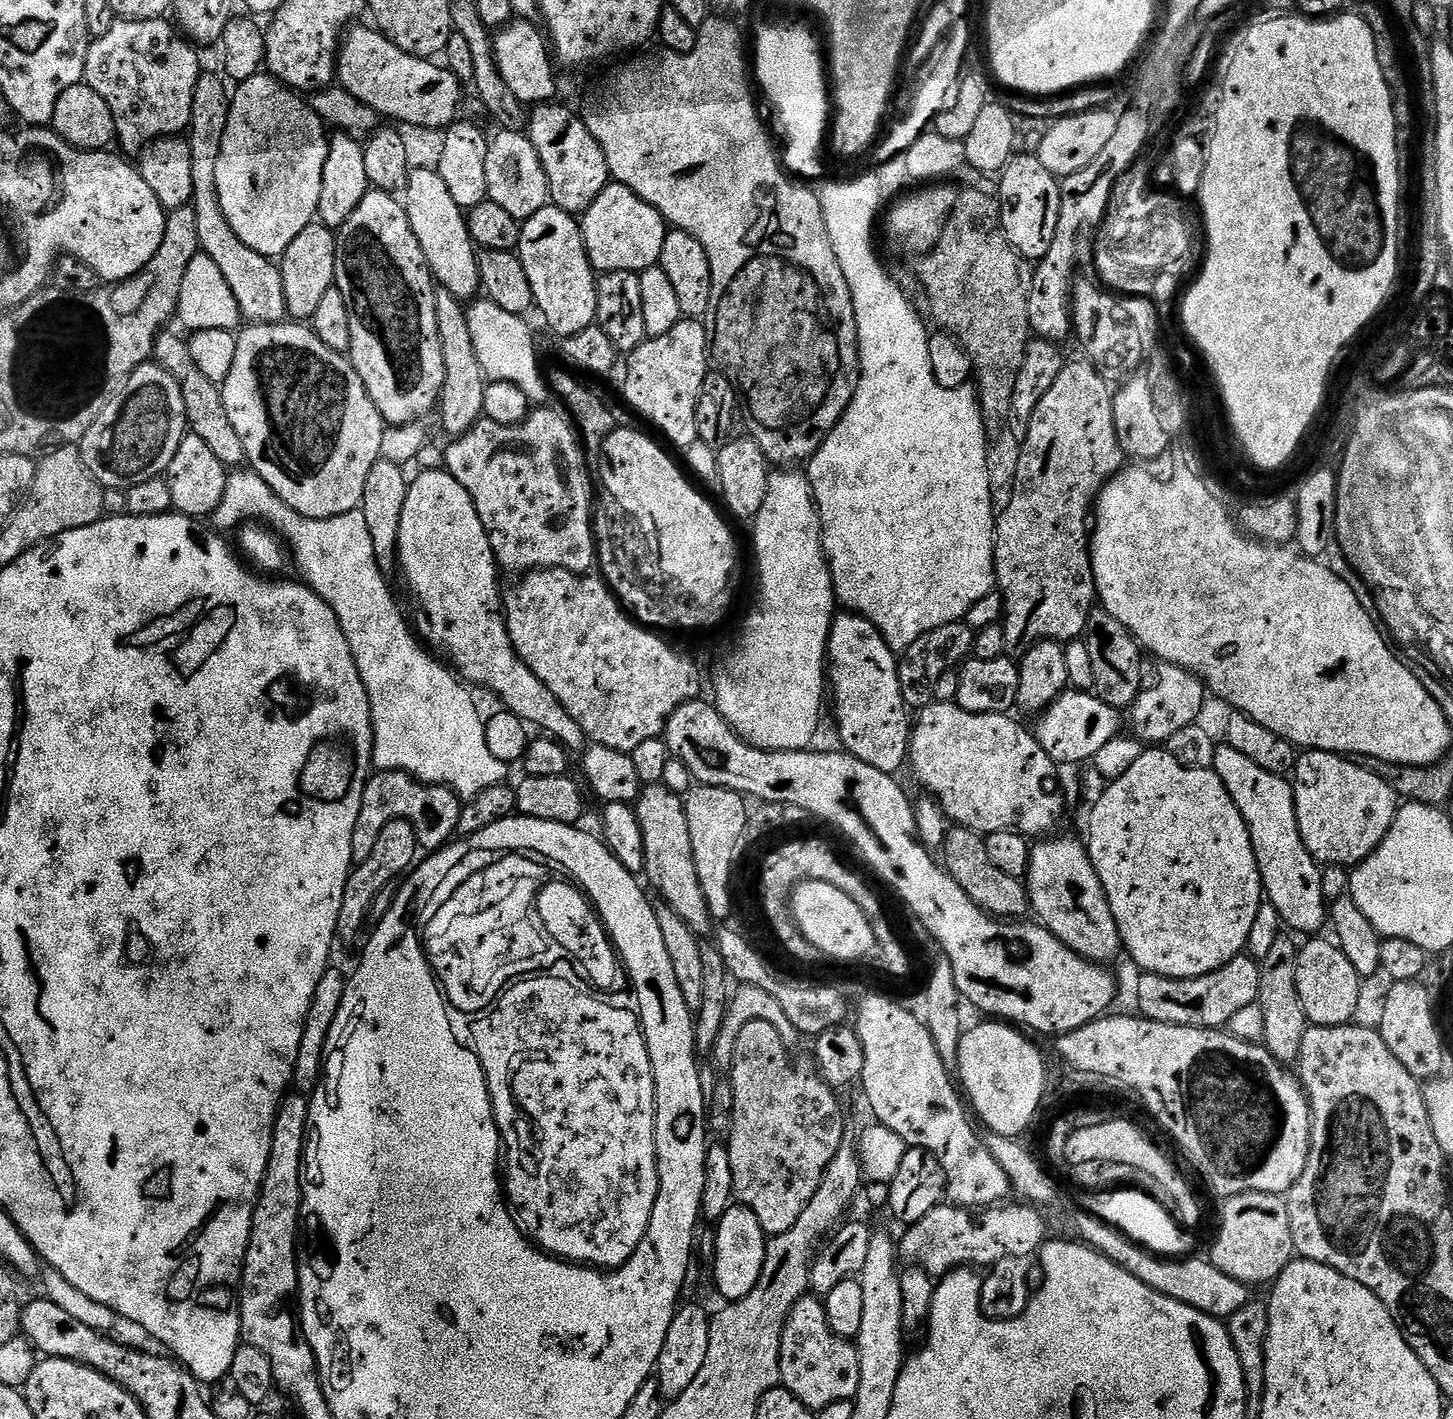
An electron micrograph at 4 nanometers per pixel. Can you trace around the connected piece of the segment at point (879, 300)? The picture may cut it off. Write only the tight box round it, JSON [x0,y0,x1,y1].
[806,158,997,654]

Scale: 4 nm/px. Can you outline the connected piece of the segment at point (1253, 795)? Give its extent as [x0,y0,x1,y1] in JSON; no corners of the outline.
[1211,746,1330,934]

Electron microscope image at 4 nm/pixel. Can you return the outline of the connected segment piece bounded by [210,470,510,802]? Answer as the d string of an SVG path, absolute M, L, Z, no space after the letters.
M236 470L228 477L226 494L222 494L222 502L212 511L210 523L216 530L236 530L245 522L263 522L273 529L284 541L294 561L294 568L296 564L297 570L304 575L301 576L303 583L313 588L327 602L330 610L334 610L342 626L342 634L346 634L346 642L350 642L358 674L362 674L362 682L370 698L372 763L379 771L407 772L423 784L440 784L456 793L464 802L471 800L480 791L498 786L509 779L509 765L498 762L498 758L490 754L490 746L486 746L486 720L483 715L480 717L475 698L467 692L469 689L457 679L451 667L443 663L440 665L435 660L437 657L427 647L420 648L421 641L412 637L412 632L384 581L387 580L385 573L381 572L375 561L373 539L370 538L369 527L366 526L362 511L347 512L334 518L306 518L286 506L282 498L275 496L272 488L266 486L258 473Z

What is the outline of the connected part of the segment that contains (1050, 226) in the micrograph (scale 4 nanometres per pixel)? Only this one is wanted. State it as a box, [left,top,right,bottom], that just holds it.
[999,155,1060,262]

